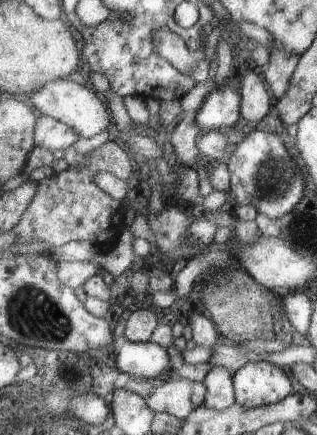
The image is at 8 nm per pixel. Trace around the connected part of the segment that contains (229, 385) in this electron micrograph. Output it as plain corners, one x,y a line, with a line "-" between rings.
226,366
214,367
207,376
209,392
206,400
208,406
214,409
228,409
237,404
235,374

